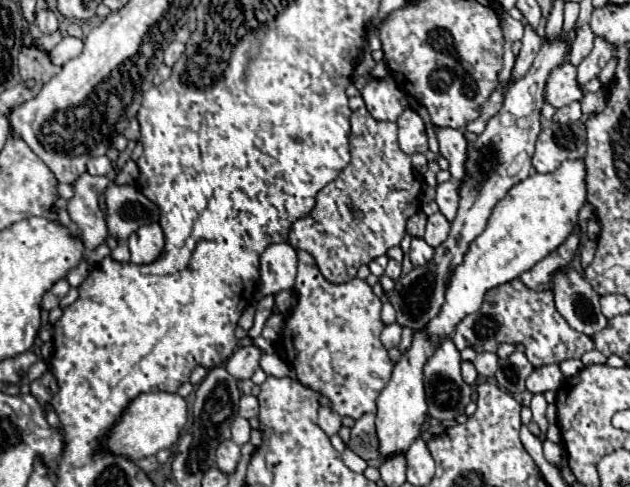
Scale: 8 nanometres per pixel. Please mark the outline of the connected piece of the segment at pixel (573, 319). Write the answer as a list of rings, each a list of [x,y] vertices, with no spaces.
[[[567,269],[555,275],[553,285],[557,311],[575,331],[591,337],[595,331],[607,327],[609,319],[599,309],[599,295],[583,275],[575,269]]]

